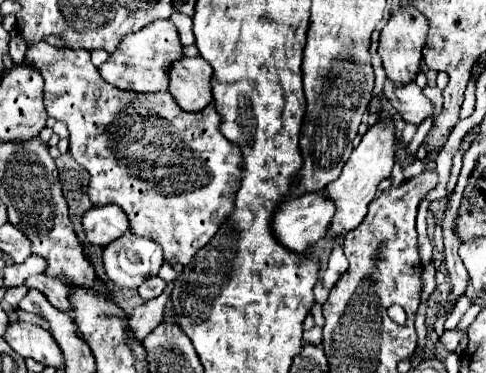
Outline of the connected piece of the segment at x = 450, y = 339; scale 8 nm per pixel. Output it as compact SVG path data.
M449 330L449 332L443 332L443 334L439 336L439 342L441 342L441 346L443 346L445 350L449 350L449 352L455 352L455 348L457 348L459 340L463 338L463 334L465 334L465 332Z

